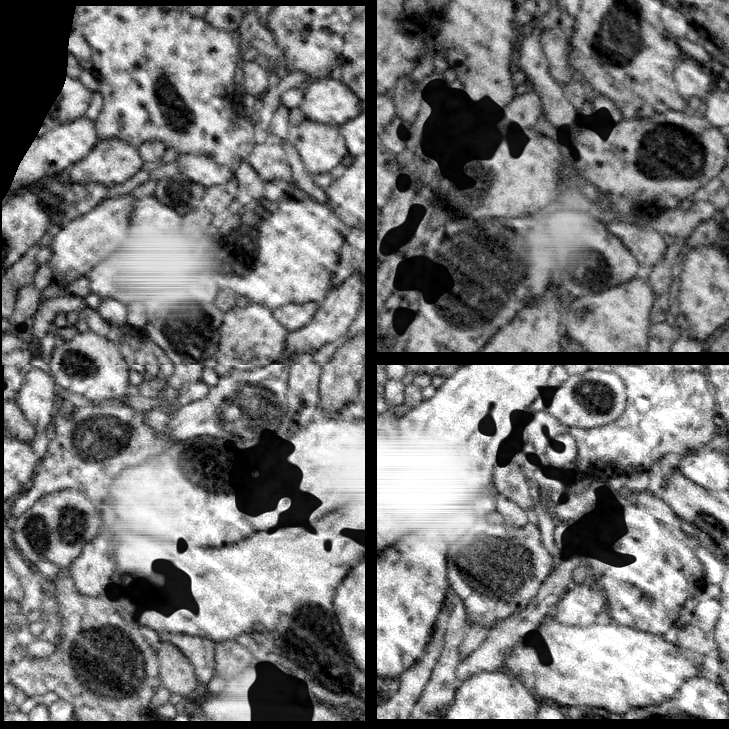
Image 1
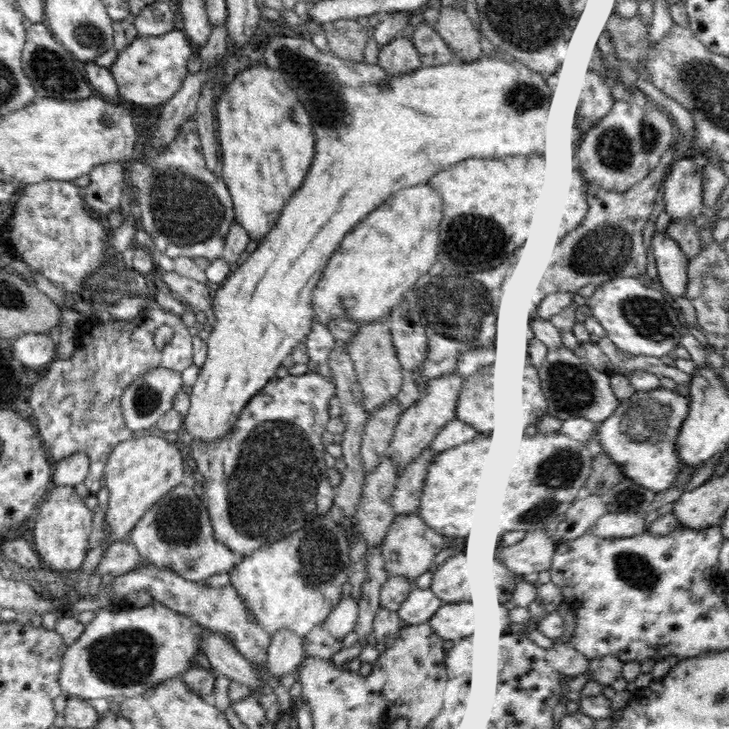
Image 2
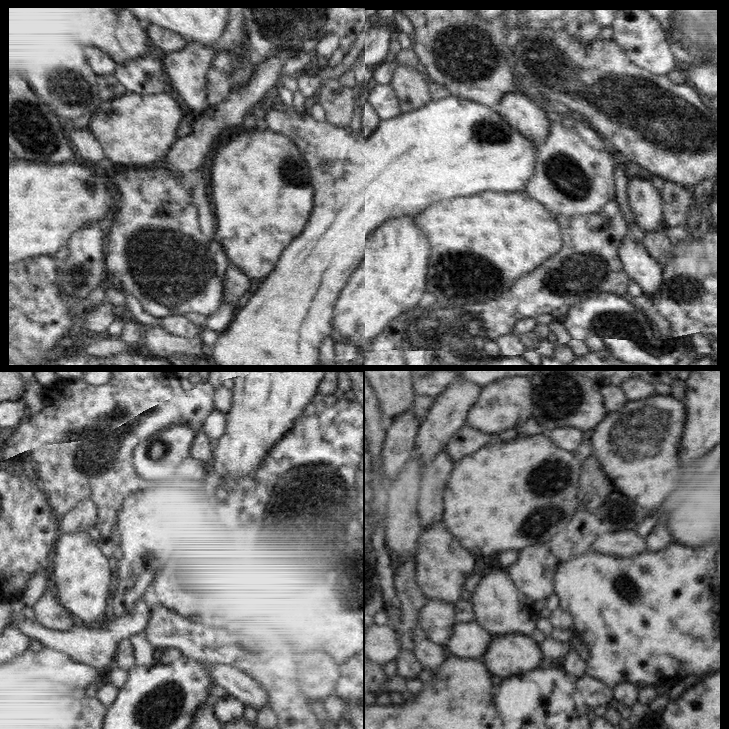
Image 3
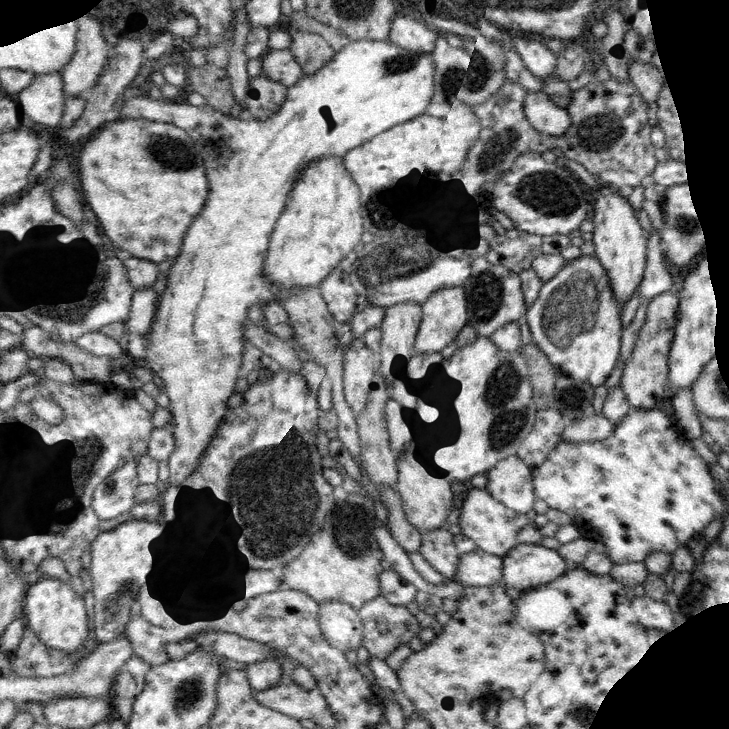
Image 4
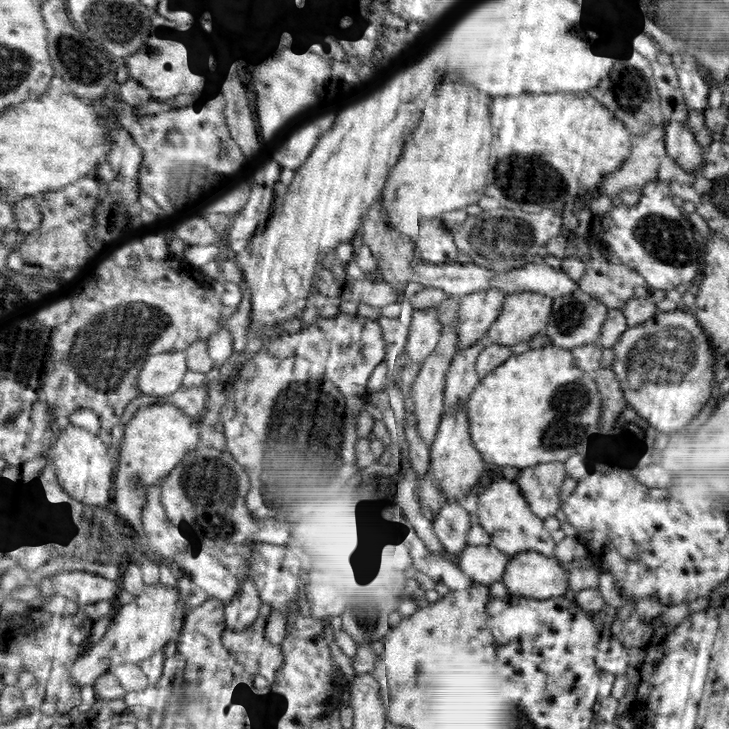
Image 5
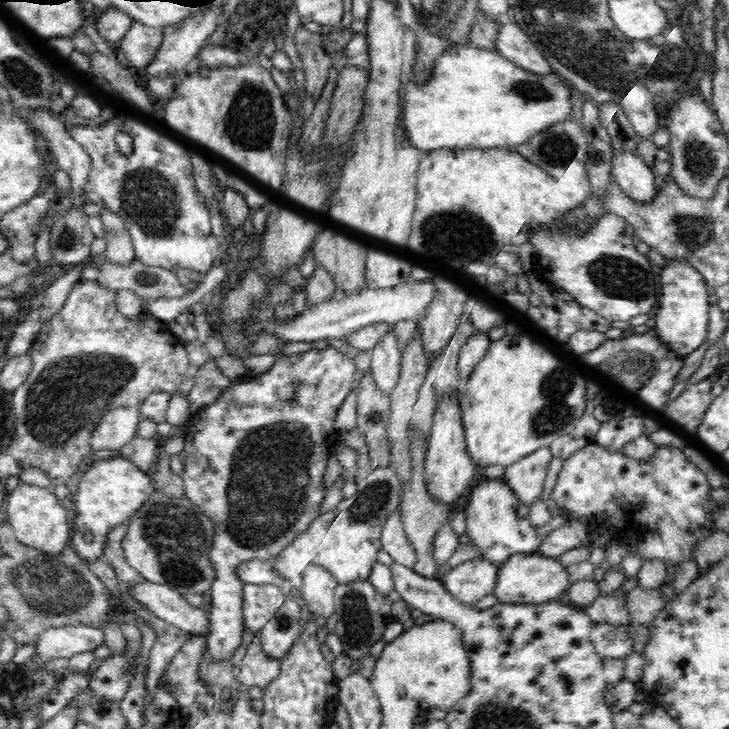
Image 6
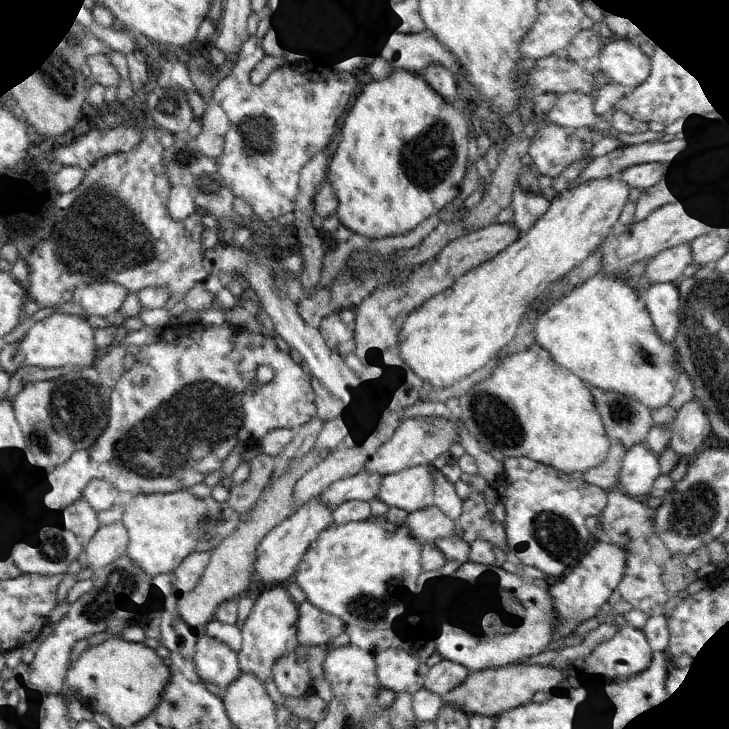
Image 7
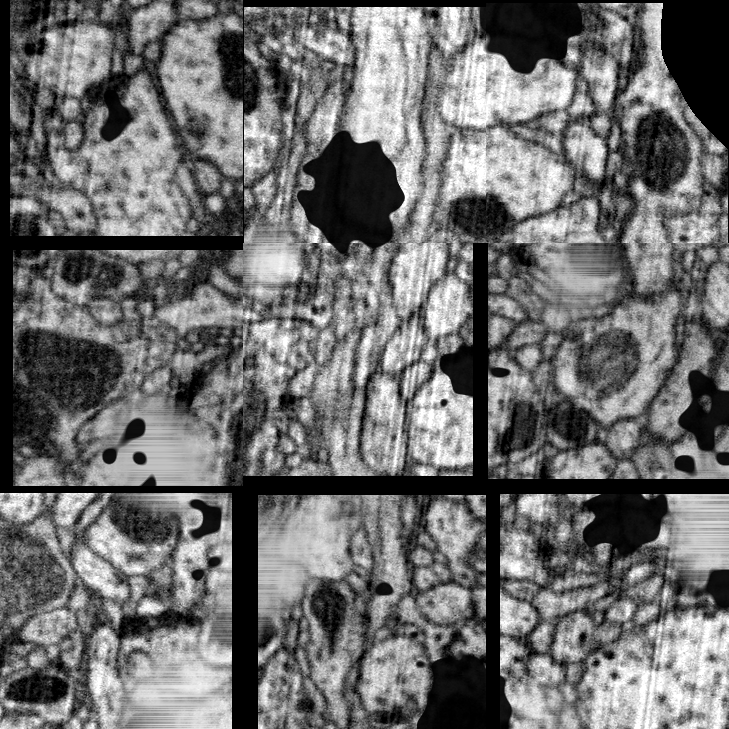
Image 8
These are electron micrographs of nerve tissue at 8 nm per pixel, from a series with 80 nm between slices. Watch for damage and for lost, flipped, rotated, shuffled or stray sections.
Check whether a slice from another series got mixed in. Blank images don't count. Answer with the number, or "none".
none

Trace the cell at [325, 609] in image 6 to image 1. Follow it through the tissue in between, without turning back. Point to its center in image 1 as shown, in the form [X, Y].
[522, 110]

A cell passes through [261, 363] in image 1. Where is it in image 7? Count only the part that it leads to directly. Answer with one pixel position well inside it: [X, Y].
[411, 490]

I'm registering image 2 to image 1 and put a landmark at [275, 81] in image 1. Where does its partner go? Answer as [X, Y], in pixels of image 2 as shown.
[533, 627]

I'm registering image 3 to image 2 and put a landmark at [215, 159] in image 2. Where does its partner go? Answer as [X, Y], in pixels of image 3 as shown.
[212, 219]

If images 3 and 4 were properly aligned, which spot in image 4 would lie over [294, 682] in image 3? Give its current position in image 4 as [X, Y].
[325, 643]

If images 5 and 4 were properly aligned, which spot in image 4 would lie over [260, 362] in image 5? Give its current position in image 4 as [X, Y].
[202, 449]

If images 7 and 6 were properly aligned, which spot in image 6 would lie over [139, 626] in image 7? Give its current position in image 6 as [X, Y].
[395, 618]

